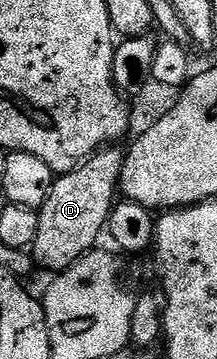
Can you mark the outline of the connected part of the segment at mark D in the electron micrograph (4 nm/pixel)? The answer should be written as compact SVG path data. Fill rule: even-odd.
M103 147L94 156L87 157L78 168L70 173L61 174L55 180L48 199L38 210L38 230L32 246L32 256L39 270L51 269L51 274L57 275L75 265L82 256L99 244L98 236L101 233L103 236L110 220L110 211L114 208L120 193L123 160L124 153L121 148L118 150L118 147Z

